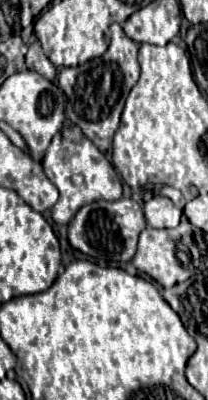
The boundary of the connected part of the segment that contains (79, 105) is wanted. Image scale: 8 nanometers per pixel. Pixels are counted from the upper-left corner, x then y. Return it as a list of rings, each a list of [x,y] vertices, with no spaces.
[[[113,23],[111,25],[111,45],[99,59],[91,59],[79,67],[63,67],[59,73],[59,87],[67,95],[65,115],[75,125],[79,125],[83,129],[83,133],[101,151],[111,149],[113,135],[119,127],[119,117],[121,117],[125,99],[127,99],[131,87],[139,79],[137,51],[139,51],[139,45],[123,33],[121,25]]]

